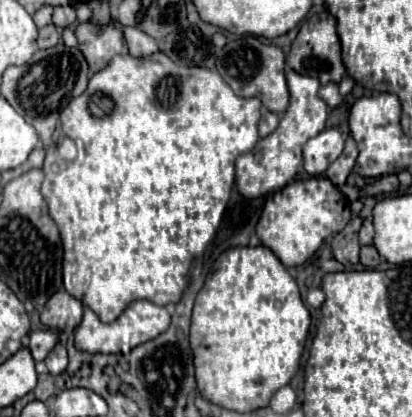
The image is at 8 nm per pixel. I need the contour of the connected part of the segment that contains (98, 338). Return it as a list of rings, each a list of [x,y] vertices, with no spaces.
[[[84,309],[84,319],[76,329],[76,349],[86,353],[120,353],[120,321],[102,323],[92,309]]]

